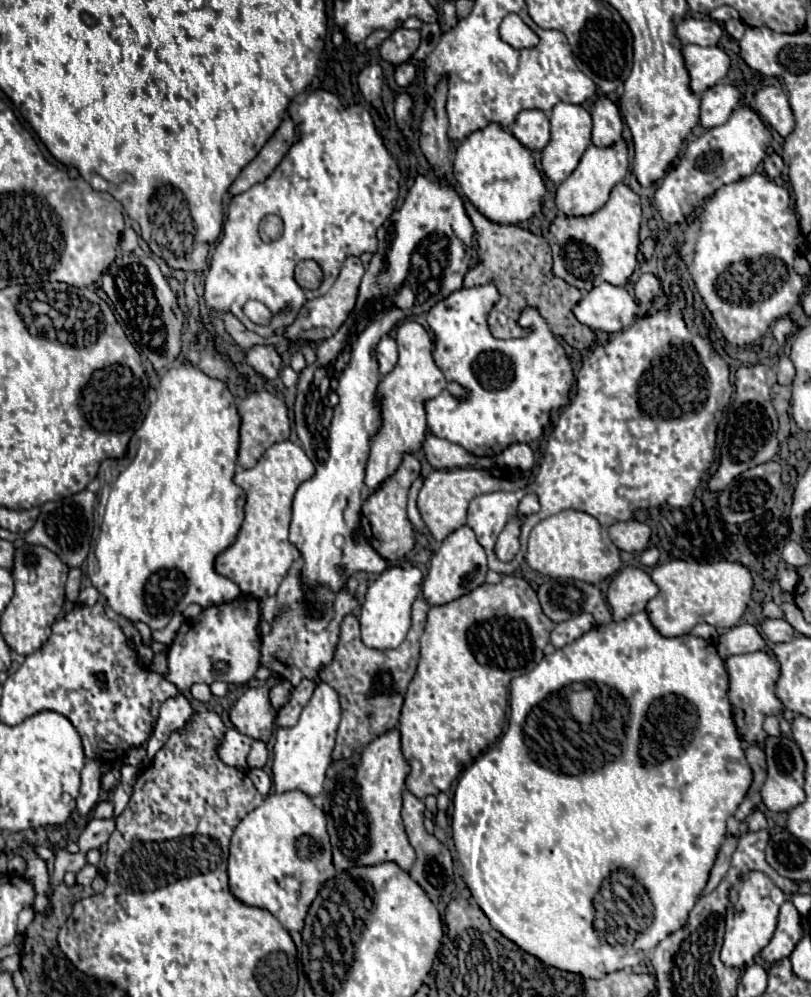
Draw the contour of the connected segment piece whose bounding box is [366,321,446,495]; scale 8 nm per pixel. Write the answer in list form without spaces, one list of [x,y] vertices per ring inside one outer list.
[[[416,321],[402,323],[398,327],[396,343],[398,343],[398,353],[400,353],[398,365],[394,367],[392,373],[382,377],[382,383],[378,387],[384,423],[372,439],[372,449],[370,449],[368,467],[366,467],[368,495],[372,495],[386,479],[394,475],[394,471],[402,463],[402,455],[416,453],[422,449],[424,439],[426,439],[426,429],[428,429],[424,405],[426,401],[438,397],[442,389],[446,387],[446,379],[432,359],[430,335],[420,323]]]

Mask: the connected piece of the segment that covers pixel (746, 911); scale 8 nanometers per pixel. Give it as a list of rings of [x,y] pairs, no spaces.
[[[752,871],[740,879],[740,883],[736,885],[736,903],[730,901],[730,907],[726,913],[726,935],[724,935],[724,945],[720,953],[720,959],[726,967],[746,969],[748,965],[754,963],[754,957],[772,939],[772,933],[776,929],[778,909],[784,901],[786,901],[786,895],[764,873]]]

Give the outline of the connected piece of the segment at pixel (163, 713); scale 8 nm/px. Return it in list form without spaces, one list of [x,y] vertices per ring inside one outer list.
[[[180,693],[172,699],[168,699],[162,707],[160,707],[160,715],[158,715],[158,721],[156,721],[156,727],[154,727],[154,733],[152,737],[148,739],[148,755],[146,759],[152,759],[154,753],[168,741],[168,737],[182,729],[190,719],[192,719],[192,707],[188,703],[188,699]]]

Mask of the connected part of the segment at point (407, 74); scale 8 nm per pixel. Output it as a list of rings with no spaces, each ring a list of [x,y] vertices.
[[[402,63],[396,67],[396,83],[400,87],[410,87],[416,81],[416,67],[412,63]]]

